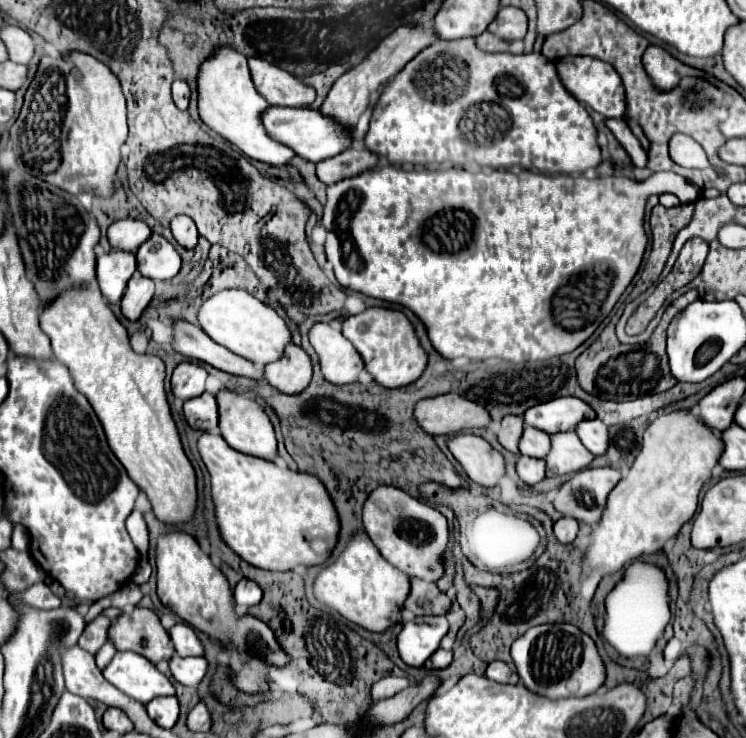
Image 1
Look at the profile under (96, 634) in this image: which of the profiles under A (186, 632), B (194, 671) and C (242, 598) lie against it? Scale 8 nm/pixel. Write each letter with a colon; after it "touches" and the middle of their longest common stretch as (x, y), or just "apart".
A: apart
B: apart
C: apart

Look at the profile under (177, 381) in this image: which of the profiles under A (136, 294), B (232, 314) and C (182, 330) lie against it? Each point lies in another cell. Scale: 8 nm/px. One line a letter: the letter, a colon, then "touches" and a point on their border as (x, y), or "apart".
A: apart
B: apart
C: touches (192, 360)

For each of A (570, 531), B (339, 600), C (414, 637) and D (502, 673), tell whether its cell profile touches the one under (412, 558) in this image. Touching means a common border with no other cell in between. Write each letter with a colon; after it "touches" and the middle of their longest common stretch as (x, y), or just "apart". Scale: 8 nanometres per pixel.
A: apart
B: touches (384, 556)
C: apart
D: apart

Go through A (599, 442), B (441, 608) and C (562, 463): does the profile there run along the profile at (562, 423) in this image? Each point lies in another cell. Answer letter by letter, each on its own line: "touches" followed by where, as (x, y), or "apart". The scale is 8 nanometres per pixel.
A: touches (583, 420)
B: apart
C: touches (560, 431)

